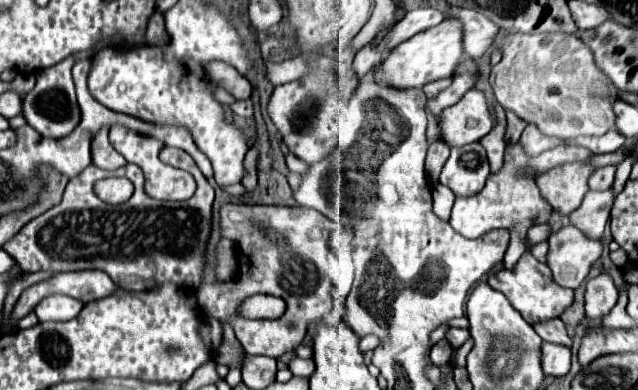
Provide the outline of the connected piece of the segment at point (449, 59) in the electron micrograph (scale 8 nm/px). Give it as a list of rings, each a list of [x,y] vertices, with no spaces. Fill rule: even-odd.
[[[444,20],[442,24],[428,28],[410,40],[398,44],[390,54],[378,64],[372,78],[376,84],[386,84],[390,88],[422,88],[428,82],[450,78],[462,60],[462,26],[458,22]]]

